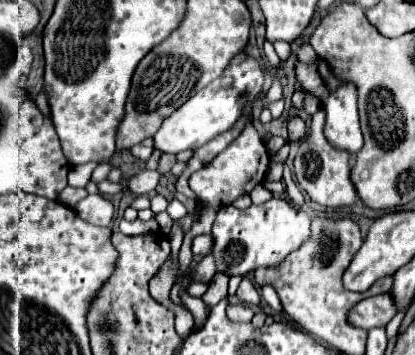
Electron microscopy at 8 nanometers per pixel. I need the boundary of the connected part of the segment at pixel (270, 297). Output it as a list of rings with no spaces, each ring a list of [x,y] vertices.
[[[262,286],[262,288],[260,288],[260,294],[262,294],[264,302],[266,302],[270,308],[274,308],[276,312],[282,312],[282,304],[280,304],[278,294],[276,294],[276,290],[274,290],[272,286]]]

